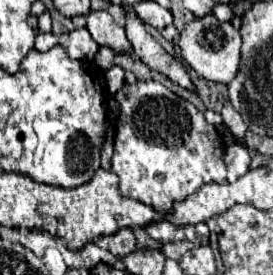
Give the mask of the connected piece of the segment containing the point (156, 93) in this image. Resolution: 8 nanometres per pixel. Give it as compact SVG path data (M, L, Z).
M146 80L124 84L116 92L116 102L120 106L118 122L116 122L116 138L114 138L114 156L112 156L112 172L120 178L120 194L132 200L138 200L146 206L152 206L158 212L172 212L176 202L184 202L188 196L196 194L204 184L226 182L226 166L224 166L224 140L216 132L212 124L206 122L204 114L188 100L176 96L164 84Z

